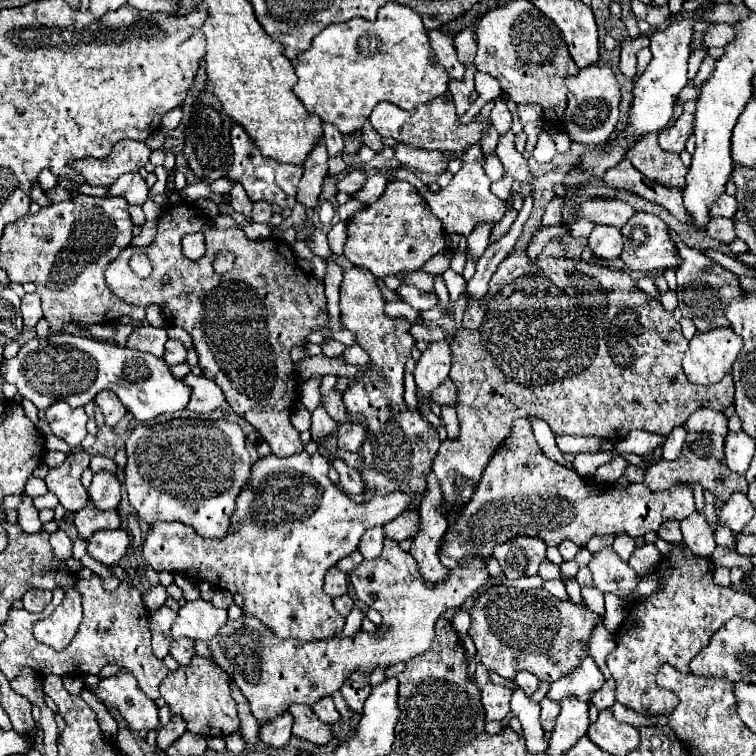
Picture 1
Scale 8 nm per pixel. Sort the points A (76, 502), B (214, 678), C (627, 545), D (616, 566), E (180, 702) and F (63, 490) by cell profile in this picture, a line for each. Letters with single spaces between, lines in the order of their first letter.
A F
B E
C
D

